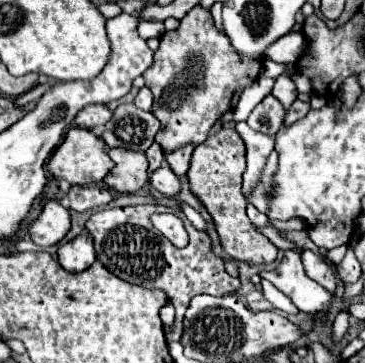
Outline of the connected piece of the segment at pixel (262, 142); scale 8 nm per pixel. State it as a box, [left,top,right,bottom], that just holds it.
[235,121,275,197]

